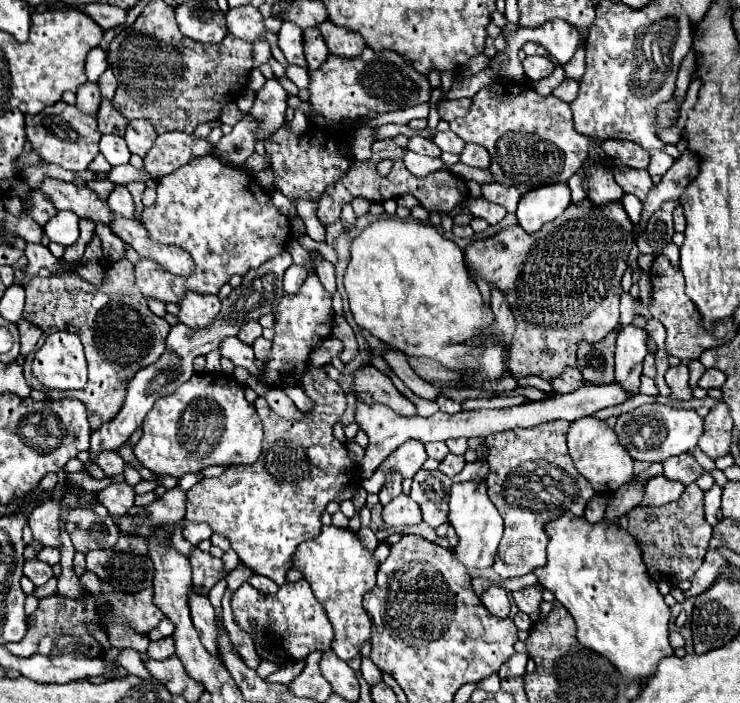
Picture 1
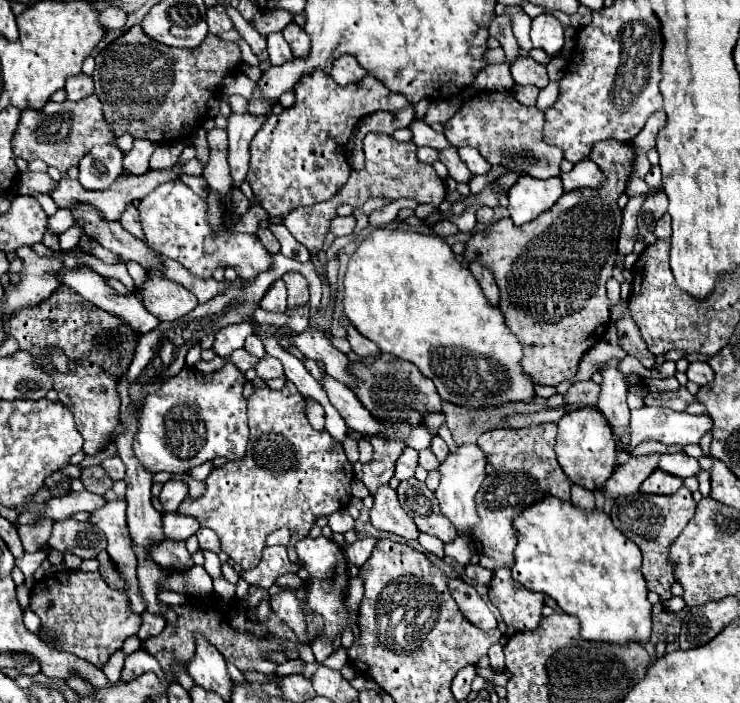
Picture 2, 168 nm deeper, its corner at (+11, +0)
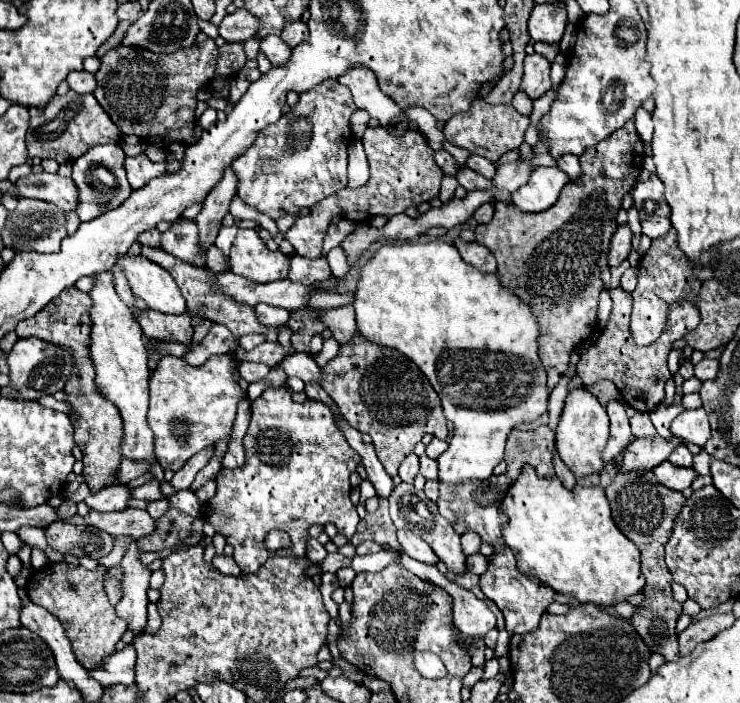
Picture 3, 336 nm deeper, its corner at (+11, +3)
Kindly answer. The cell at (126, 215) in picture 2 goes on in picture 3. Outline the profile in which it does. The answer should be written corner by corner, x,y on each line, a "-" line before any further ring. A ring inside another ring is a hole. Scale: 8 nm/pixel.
152,229
152,231
146,231
138,237
138,241
146,247
154,247
154,249
160,249
160,231
158,229

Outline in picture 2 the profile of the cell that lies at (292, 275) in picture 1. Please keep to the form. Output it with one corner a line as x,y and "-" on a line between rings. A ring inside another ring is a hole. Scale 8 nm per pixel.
276,280
270,290
266,292
266,296
262,298
260,306
264,310
270,310
270,312
284,312
286,310
286,288
284,288
284,280

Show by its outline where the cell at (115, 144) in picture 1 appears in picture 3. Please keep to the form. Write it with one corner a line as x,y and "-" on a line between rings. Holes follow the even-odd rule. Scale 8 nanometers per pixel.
110,143
110,145
92,147
84,157
78,157
72,163
72,181
80,189
80,205
76,213
82,221
90,221
110,209
116,209
116,205
122,205
130,197
132,189
126,179
124,157
126,155
122,147
118,143
-
100,205
102,205
102,211
100,211

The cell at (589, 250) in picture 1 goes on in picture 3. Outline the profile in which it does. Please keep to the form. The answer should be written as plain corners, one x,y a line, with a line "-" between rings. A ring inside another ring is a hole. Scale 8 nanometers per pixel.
634,119
628,121
628,125
624,125
620,131
612,133
612,137
600,141
600,145
586,149
586,153
582,153
578,159
582,175
562,189
560,201
556,201
552,209
546,209
544,213
520,213
520,209
516,209
516,205
512,203
494,201
494,219
486,225
476,227
476,241
486,245
498,261
498,277
502,285
510,287
526,305
532,307
532,313
538,317
540,359
544,367
556,367
560,373
568,369
570,351
574,351
578,343
584,343
594,331
598,295
604,289
600,271
608,267
608,245
618,227
616,215
620,211
624,195
632,191
640,175
640,167
644,161
644,143
636,133

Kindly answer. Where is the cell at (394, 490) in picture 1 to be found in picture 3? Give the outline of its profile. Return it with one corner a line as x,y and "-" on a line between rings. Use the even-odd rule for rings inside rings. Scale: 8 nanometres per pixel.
354,335
350,343
340,345
338,355
320,367
320,371
324,373
324,381
320,381
322,389
332,397
354,429
372,437
376,455
392,477
398,475
400,463
426,433
442,440
448,437
438,393
426,375
400,351
380,347
372,341
356,345

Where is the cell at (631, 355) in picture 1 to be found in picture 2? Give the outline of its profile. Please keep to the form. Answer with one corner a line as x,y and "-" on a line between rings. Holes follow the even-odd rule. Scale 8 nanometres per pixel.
612,358
606,362
606,368
602,370
602,384
600,384
600,398
598,398
598,410
606,416
606,420
614,426
614,432
618,434
620,442
628,442
628,420
630,410
626,404
628,384
626,374
620,372
620,360

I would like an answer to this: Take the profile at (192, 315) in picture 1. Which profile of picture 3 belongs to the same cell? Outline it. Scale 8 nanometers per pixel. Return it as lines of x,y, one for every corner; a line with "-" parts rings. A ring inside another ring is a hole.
142,255
116,257
116,265
126,275
132,293
144,299
150,309
172,315
186,311
186,301
176,281
160,265
148,261

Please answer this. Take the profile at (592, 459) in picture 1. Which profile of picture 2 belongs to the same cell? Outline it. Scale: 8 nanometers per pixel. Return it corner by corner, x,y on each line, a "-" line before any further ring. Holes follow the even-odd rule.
578,408
564,414
558,422
556,456
566,472
566,476
588,490
596,490
606,484
606,480
616,470
616,440
610,430
608,420
596,408

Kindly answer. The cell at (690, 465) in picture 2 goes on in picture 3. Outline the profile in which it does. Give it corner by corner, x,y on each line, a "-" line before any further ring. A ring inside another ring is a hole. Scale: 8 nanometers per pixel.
680,445
672,451
672,455
668,457
668,461
672,465
678,465
678,467
690,467
692,465
692,453
686,449
686,445

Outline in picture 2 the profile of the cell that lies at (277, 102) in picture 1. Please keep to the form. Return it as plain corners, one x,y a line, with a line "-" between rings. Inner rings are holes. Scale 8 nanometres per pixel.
250,112
244,114
230,114
228,116
228,164
232,172
234,186
240,186
240,182
246,178
248,164
250,164
250,140
256,136
256,132
264,126
264,120
268,116
254,116

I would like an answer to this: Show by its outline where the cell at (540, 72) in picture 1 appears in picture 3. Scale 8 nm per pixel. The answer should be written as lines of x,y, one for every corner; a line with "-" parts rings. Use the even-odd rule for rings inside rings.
538,53
526,55
524,59
524,77
520,91
524,91
530,99
542,97
552,87
550,81
550,61

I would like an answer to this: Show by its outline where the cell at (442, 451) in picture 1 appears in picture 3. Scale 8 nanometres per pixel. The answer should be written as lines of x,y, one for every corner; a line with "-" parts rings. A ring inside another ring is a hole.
426,455
420,457
420,473
426,477
426,479
438,479
438,463

